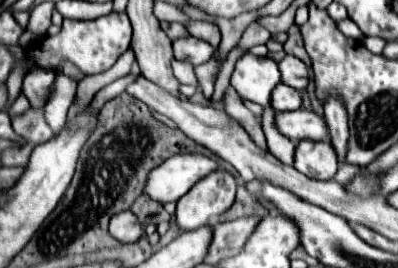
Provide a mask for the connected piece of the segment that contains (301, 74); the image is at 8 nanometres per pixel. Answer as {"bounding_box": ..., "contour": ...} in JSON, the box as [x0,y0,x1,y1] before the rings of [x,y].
{"bounding_box":[280,56,308,90],"contour":[[[286,56],[280,64],[282,72],[282,82],[288,86],[294,86],[296,90],[306,90],[308,88],[308,66],[298,60],[296,56]]]}

